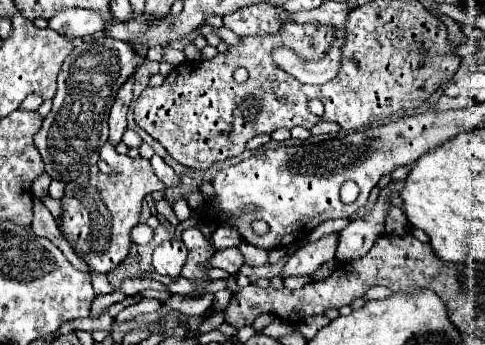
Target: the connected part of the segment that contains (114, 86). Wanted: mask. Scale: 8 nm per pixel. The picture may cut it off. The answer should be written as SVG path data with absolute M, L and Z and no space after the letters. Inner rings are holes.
M100 36L84 42L66 60L58 74L58 92L52 100L52 110L42 122L42 128L34 136L46 174L52 180L72 182L80 174L88 174L90 166L100 160L100 148L108 140L108 114L118 90L128 78L146 62L130 44Z

